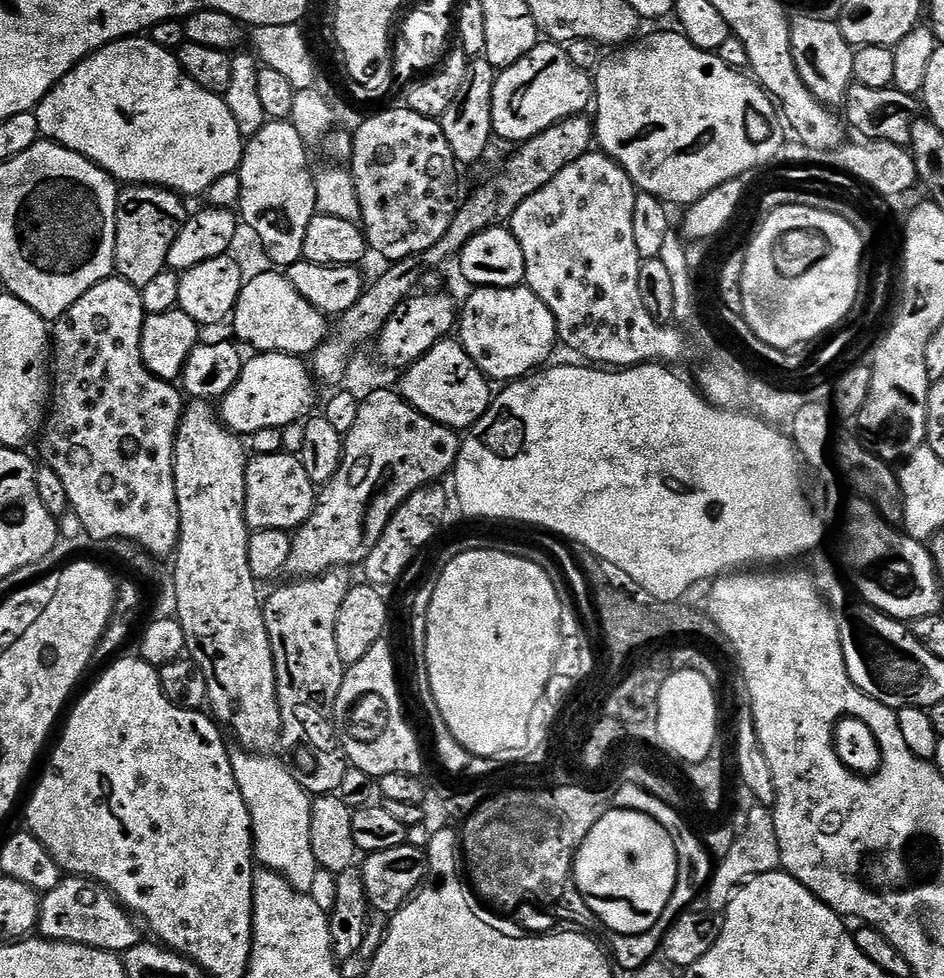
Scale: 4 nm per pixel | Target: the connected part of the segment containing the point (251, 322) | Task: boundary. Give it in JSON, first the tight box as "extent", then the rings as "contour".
{"extent":[230,270,330,358],"contour":[[[273,270],[259,274],[258,278],[244,281],[240,297],[230,317],[230,325],[236,331],[235,339],[241,345],[249,344],[257,353],[281,352],[301,358],[311,357],[330,331],[329,321],[294,286],[287,275]]]}

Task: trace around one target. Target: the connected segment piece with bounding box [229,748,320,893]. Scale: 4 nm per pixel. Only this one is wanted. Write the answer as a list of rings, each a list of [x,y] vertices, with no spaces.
[[[242,748],[231,751],[229,756],[239,792],[251,816],[253,851],[257,861],[285,877],[298,891],[309,893],[314,875],[320,869],[310,840],[311,795],[299,786],[279,757],[250,753]]]

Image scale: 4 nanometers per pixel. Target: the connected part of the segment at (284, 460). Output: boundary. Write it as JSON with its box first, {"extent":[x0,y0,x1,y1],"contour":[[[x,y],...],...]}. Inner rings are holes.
{"extent":[244,451,318,533],"contour":[[[283,451],[269,456],[252,456],[244,473],[244,520],[249,529],[265,528],[291,533],[307,522],[316,504],[318,488],[306,474],[299,455]]]}

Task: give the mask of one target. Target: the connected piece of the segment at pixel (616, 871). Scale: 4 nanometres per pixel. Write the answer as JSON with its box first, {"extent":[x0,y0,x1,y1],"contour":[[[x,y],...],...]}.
{"extent":[574,808,679,935],"contour":[[[628,808],[605,811],[574,857],[574,888],[609,933],[640,935],[662,917],[674,894],[679,858],[670,834],[654,818]]]}

